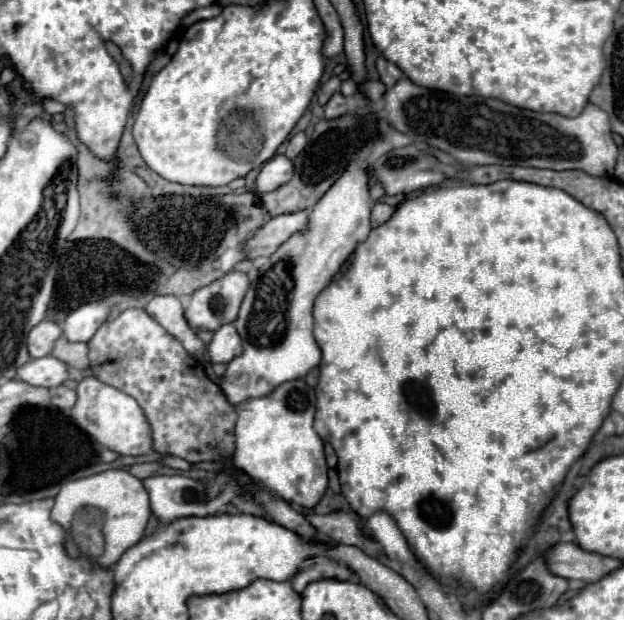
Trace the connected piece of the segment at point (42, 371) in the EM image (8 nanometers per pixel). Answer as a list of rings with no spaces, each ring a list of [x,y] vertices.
[[[54,356],[36,358],[18,368],[18,380],[28,382],[32,386],[56,388],[68,380],[68,366]]]

